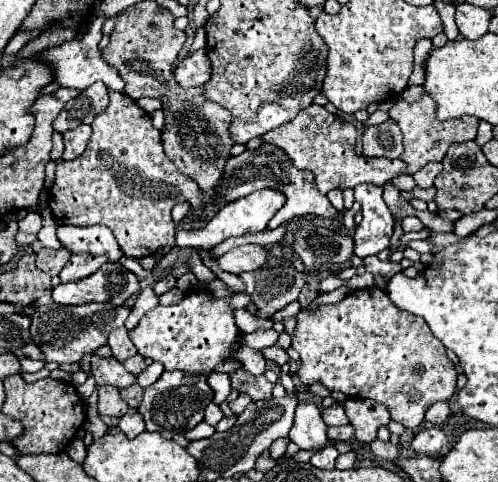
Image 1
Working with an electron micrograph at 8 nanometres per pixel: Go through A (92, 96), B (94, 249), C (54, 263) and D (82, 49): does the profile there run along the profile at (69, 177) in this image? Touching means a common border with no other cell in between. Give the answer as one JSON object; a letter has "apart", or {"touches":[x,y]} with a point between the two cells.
{"A":{"touches":[104,110]},"B":{"touches":[97,224]},"C":"apart","D":{"touches":[116,90]}}

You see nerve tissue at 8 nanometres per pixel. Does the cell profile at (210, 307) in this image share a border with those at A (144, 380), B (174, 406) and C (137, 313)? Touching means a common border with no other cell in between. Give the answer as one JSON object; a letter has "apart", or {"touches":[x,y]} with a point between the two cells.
{"A":{"touches":[160,363]},"B":{"touches":[186,372]},"C":{"touches":[142,317]}}

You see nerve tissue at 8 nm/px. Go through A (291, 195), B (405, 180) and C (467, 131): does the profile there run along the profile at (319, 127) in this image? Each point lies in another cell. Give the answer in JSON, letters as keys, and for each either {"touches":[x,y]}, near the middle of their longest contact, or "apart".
{"A":{"touches":[296,167]},"B":{"touches":[398,175]},"C":{"touches":[405,164]}}

